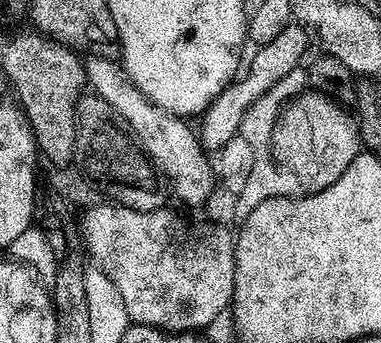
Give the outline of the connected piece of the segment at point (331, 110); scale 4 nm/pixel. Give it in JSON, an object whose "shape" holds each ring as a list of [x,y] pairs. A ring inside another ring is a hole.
{"shape":[[[306,91],[282,110],[272,137],[273,158],[277,169],[297,183],[298,196],[326,190],[361,152],[360,124],[342,109],[334,98],[320,91]]]}

